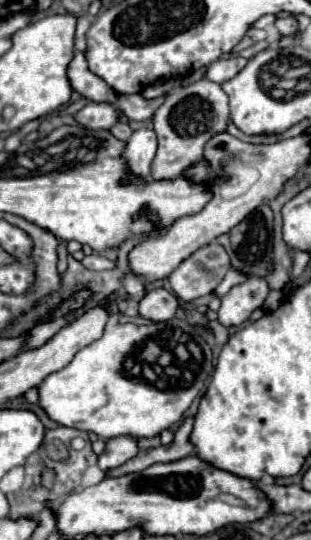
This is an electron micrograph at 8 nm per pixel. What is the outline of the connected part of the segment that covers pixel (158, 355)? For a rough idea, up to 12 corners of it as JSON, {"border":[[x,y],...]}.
{"border":[[111,316],[41,382],[53,422],[153,438],[213,372],[183,320]]}

